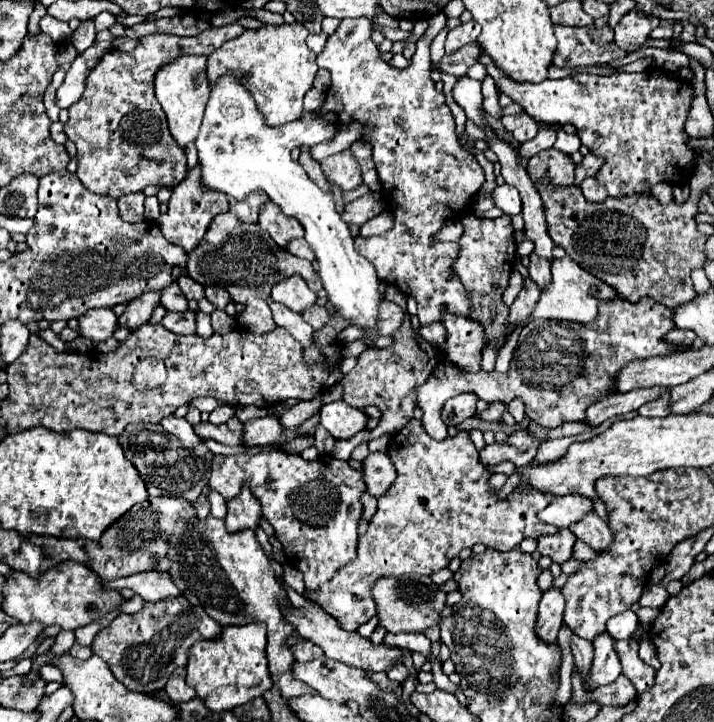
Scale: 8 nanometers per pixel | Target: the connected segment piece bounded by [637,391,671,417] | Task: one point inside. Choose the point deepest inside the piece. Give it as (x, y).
(660, 407)

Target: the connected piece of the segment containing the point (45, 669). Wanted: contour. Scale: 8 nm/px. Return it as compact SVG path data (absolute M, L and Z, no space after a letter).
M46 664L40 668L40 675L46 682L60 682L63 684L63 675L59 669L53 665Z

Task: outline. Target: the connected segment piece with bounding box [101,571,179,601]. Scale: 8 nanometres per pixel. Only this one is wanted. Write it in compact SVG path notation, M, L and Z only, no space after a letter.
M143 571L143 573L135 573L135 575L115 579L109 583L101 583L101 585L105 589L131 589L143 601L179 597L179 589L175 587L175 583L171 583L171 577L167 573L159 573L159 571Z

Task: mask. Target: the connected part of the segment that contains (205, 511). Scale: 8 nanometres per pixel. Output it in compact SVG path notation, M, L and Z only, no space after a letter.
M206 485L199 495L199 499L195 501L195 511L197 511L197 517L199 519L205 519L209 515L209 499L207 499L207 493L211 491L210 487Z

